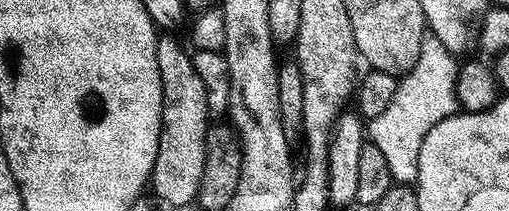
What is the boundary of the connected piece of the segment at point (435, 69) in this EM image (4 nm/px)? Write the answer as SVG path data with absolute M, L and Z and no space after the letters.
M424 35L421 58L417 58L417 66L413 66L413 70L409 70L399 80L397 94L393 94L393 102L389 102L387 109L366 125L365 132L370 143L381 150L395 182L414 185L418 181L419 155L421 142L425 142L425 134L429 134L429 130L433 130L437 122L447 116L456 115L455 83L458 73L456 53L448 50L441 38Z

